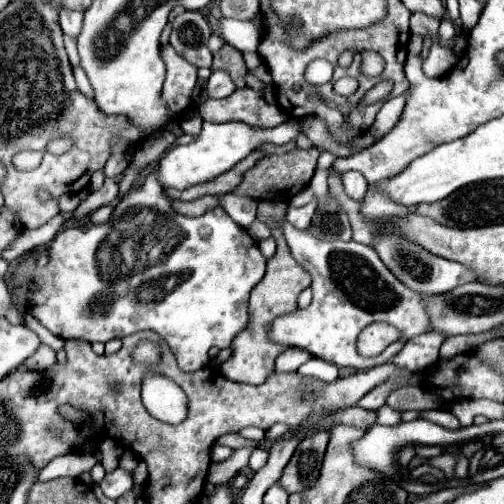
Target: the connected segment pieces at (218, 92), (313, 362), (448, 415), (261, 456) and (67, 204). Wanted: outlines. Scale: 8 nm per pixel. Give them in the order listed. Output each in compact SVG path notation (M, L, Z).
M214 71L208 79L208 95L212 99L224 99L236 91L236 85L224 71Z
M312 357L310 361L306 361L296 373L300 377L314 377L324 383L334 383L338 379L338 367L324 359L318 359L318 357Z
M442 409L423 411L420 417L452 430L461 427L458 419L452 412Z
M256 447L254 453L252 453L252 457L250 457L250 469L252 469L252 471L258 471L258 469L266 463L266 459L268 459L268 451Z
M63 194L58 197L58 206L60 212L72 212L80 204L80 199L77 194Z

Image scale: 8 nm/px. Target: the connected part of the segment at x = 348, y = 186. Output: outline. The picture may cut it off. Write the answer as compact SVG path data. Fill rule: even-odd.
M346 171L346 173L342 173L340 177L342 177L342 181L344 181L346 193L348 193L352 199L362 201L364 195L366 195L366 189L368 189L368 181L364 179L364 175L358 173L358 171Z

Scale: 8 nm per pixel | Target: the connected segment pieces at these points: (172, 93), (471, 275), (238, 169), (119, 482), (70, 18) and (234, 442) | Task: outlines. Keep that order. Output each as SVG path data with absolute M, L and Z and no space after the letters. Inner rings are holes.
M170 45L161 47L160 55L166 63L166 81L162 88L162 99L170 107L172 119L180 119L184 109L190 107L192 89L196 85L198 69L184 61Z
M380 235L380 237L376 237L374 249L380 255L382 263L396 277L400 277L400 281L404 285L408 285L412 291L420 291L420 293L446 293L448 289L454 289L456 285L476 281L476 273L470 267L466 267L462 263L456 263L456 261L448 261L448 259L436 257L436 255L428 255L418 245L412 245L410 241L404 241L400 237L396 237L396 235Z
M254 151L254 153L250 153L246 159L238 161L238 163L236 163L230 171L226 171L224 175L218 175L216 179L212 179L210 183L196 185L185 189L184 191L166 189L163 190L163 192L168 194L171 199L185 201L194 200L207 194L218 195L218 193L230 193L230 191L234 191L234 189L242 183L244 173L246 173L248 169L252 169L252 167L254 167L254 163L256 163L258 159L262 159L262 157L264 157L262 153Z
M118 467L116 471L108 473L102 479L99 487L108 499L118 499L122 493L126 493L126 491L132 489L132 477L130 477L130 473L126 473L126 469Z
M62 9L60 11L60 25L62 25L62 31L70 37L78 37L80 29L82 29L82 13L80 11L66 11Z
M238 433L222 435L222 437L220 437L216 443L218 443L218 445L226 445L226 447L232 447L232 449L240 449L240 447L244 447L244 445L252 445L252 447L256 447L256 445L258 445L256 441L248 441L248 439L244 439L244 437L240 437Z

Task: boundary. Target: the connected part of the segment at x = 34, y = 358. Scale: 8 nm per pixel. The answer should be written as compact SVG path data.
M42 343L37 351L24 362L24 365L28 369L48 369L48 365L54 363L54 355L56 353L52 351L52 347Z

